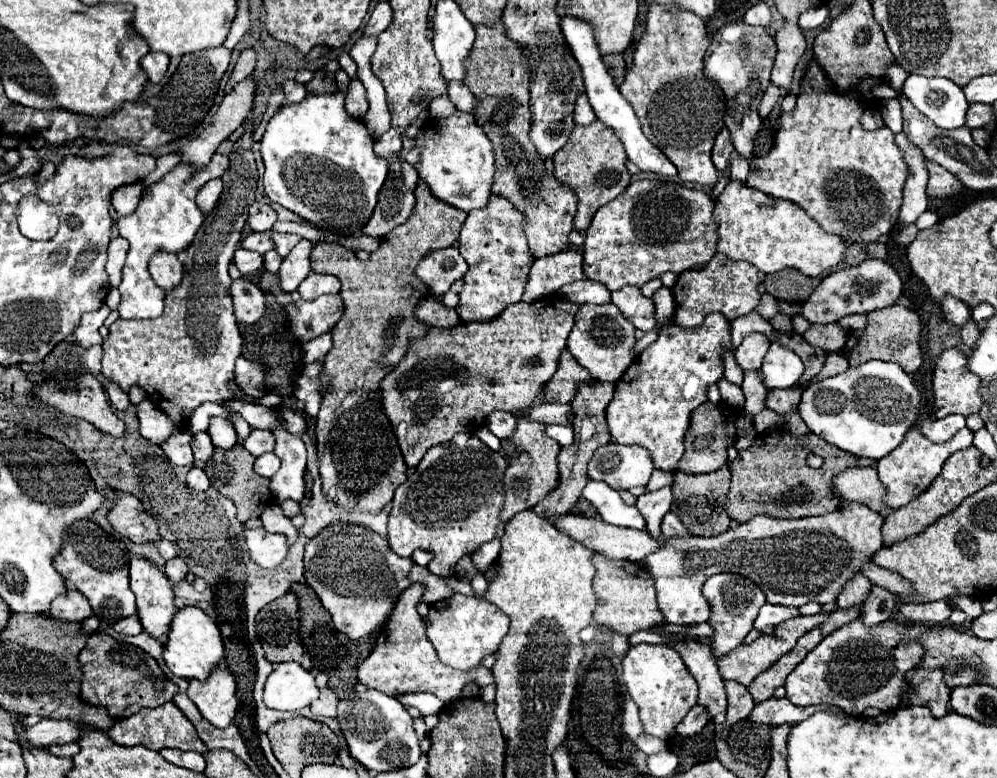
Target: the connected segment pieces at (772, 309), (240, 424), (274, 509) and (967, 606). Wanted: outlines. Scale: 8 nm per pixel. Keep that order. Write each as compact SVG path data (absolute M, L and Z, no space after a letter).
M763 294L761 296L761 300L759 300L759 304L757 304L757 308L755 308L765 320L771 320L773 316L777 316L777 314L781 314L781 310L779 310L779 302L777 302L777 298L775 296L771 296L771 294Z
M236 413L231 414L230 420L234 425L237 435L245 440L252 430L248 423Z
M273 504L273 506L263 510L261 522L263 522L265 530L285 534L289 538L289 544L293 544L297 540L297 528L291 524L291 520L283 514L283 510L277 504Z
M959 596L959 598L951 598L951 606L953 608L959 608L959 610L963 610L971 620L973 618L977 618L979 614L981 614L981 604L979 602L975 602L977 604L977 610L973 610L973 604L969 602L969 598L967 596Z

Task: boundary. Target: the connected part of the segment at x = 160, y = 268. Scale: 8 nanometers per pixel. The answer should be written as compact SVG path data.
M159 250L149 260L149 272L157 286L161 286L163 290L169 290L177 286L179 280L183 278L183 264L179 262L177 254Z

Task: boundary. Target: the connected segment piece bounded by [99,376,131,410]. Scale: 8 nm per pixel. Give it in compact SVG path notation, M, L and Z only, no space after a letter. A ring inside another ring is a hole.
M99 376L99 380L103 382L103 386L105 386L107 394L109 394L109 400L113 402L113 406L115 406L117 410L127 410L127 408L131 406L127 394L125 394L117 384L111 384L111 382L109 382L107 378L103 378L103 376Z

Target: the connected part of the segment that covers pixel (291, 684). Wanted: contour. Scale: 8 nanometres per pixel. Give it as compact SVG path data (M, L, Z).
M295 662L275 664L265 684L265 706L275 710L299 710L319 698L311 672Z

